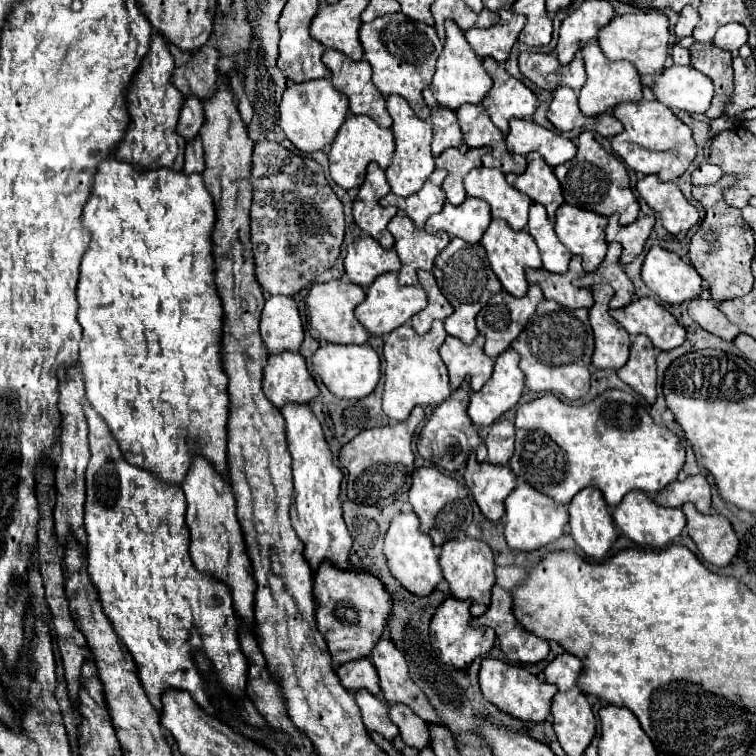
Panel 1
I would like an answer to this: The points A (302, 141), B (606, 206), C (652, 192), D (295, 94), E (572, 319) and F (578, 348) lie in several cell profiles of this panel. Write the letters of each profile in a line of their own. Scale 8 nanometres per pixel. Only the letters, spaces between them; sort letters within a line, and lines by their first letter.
A D
B
C
E F

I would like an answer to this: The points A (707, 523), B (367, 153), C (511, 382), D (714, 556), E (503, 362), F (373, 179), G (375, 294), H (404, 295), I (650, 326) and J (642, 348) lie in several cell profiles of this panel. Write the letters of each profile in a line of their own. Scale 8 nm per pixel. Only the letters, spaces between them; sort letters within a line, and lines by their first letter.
A D
B
C E
F
G H
I
J

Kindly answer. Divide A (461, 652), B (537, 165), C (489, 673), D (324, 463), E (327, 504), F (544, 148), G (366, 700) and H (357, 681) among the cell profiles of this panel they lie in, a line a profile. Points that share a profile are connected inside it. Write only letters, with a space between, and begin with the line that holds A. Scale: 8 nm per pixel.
A
B
C
D E
F
G
H

